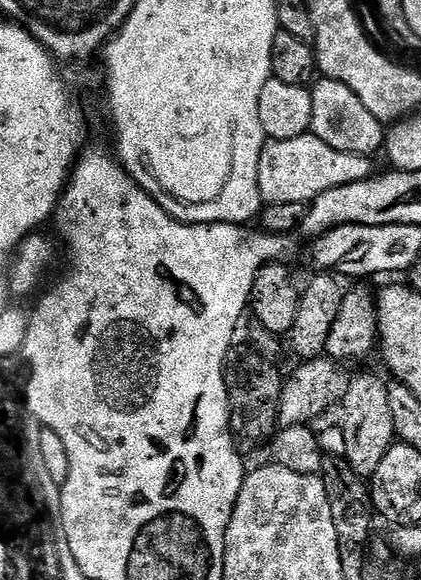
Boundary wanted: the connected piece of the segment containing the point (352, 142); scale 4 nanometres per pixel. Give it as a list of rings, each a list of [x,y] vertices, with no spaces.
[[[322,76],[313,83],[310,95],[312,96],[312,124],[309,133],[324,140],[328,148],[367,156],[374,156],[377,150],[379,153],[383,149],[387,136],[384,124],[376,120],[376,116],[372,116],[372,112],[364,108],[364,104],[360,104],[360,96],[356,96],[356,92],[348,88],[348,84],[340,84],[336,80]]]

